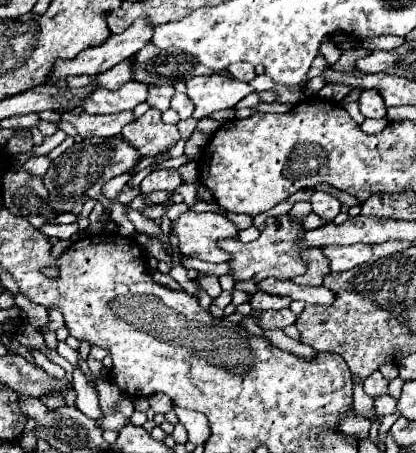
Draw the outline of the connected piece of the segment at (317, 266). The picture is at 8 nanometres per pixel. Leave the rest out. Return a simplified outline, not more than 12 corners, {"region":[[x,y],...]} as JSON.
{"region":[[320,248],[304,252],[308,272],[295,277],[298,285],[320,286],[330,274]]}

